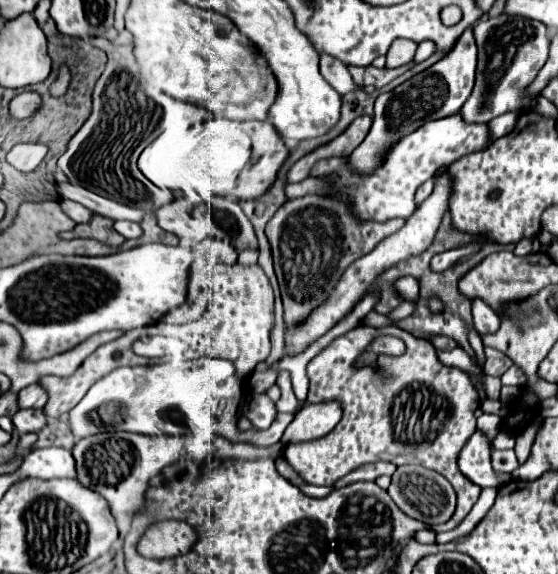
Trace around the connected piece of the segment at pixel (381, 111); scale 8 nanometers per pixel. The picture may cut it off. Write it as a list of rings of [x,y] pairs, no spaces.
[[[466,28],[460,40],[456,42],[454,50],[446,54],[446,58],[440,58],[434,66],[424,70],[422,74],[416,74],[414,78],[406,80],[392,92],[380,94],[374,104],[374,120],[370,126],[368,136],[352,152],[352,171],[362,176],[368,176],[368,172],[376,170],[388,152],[388,146],[402,136],[414,132],[428,120],[446,118],[452,114],[458,114],[462,104],[468,100],[472,86],[474,86],[474,70],[476,70],[476,42],[472,28]]]

